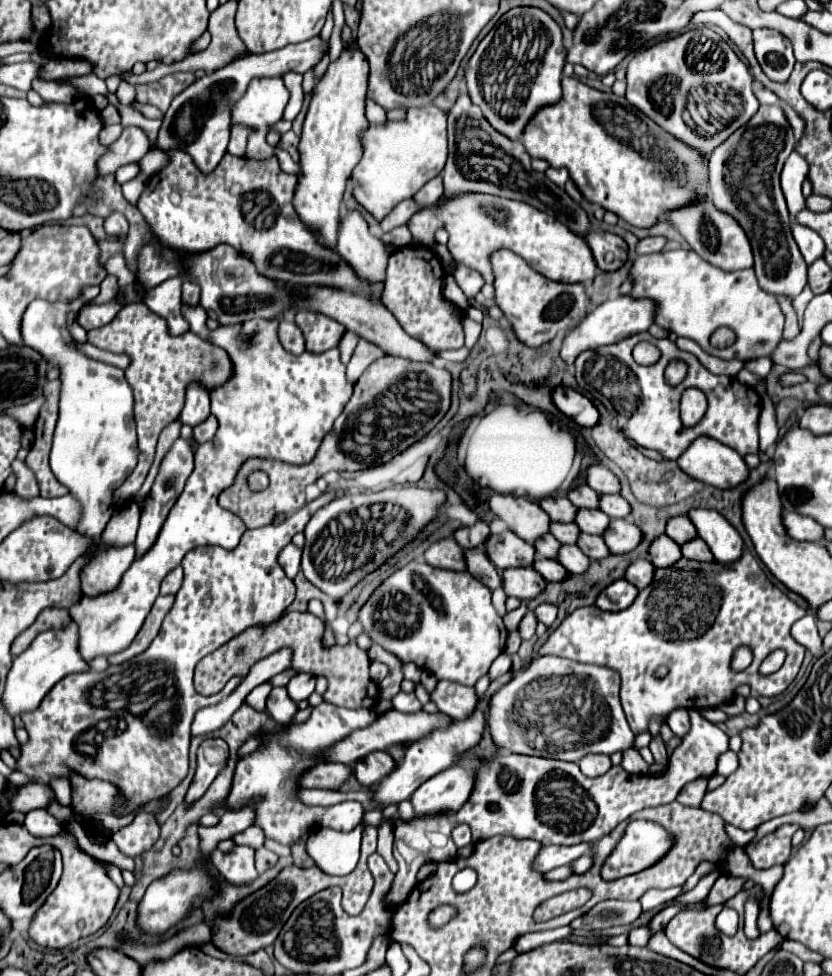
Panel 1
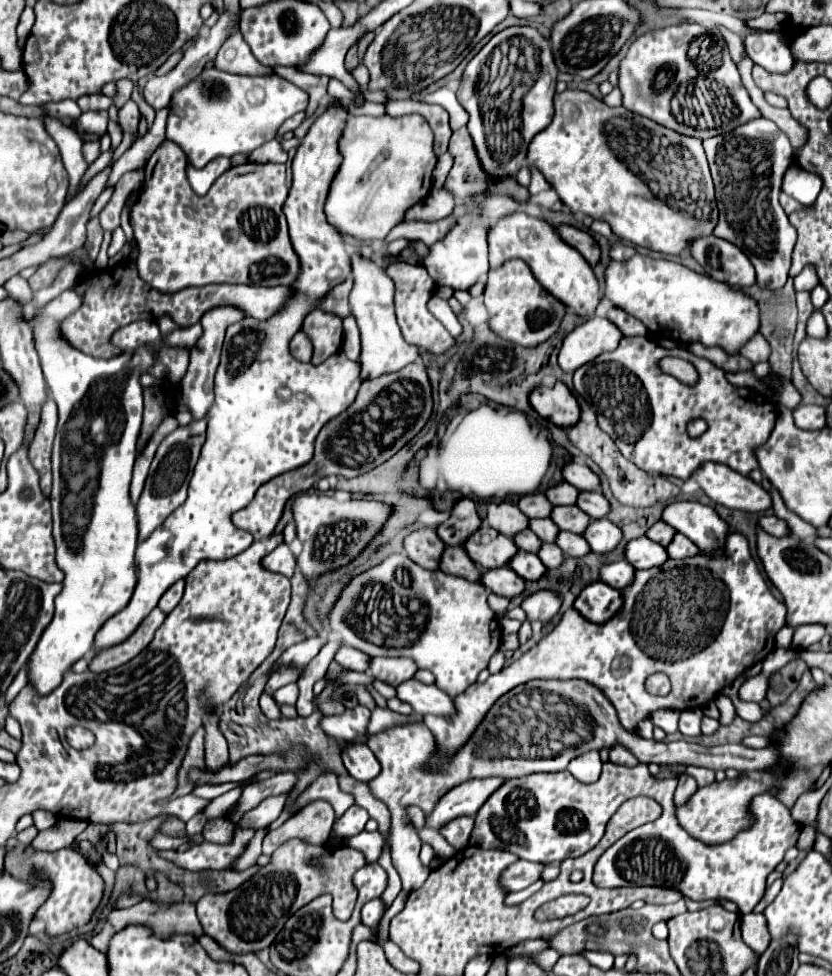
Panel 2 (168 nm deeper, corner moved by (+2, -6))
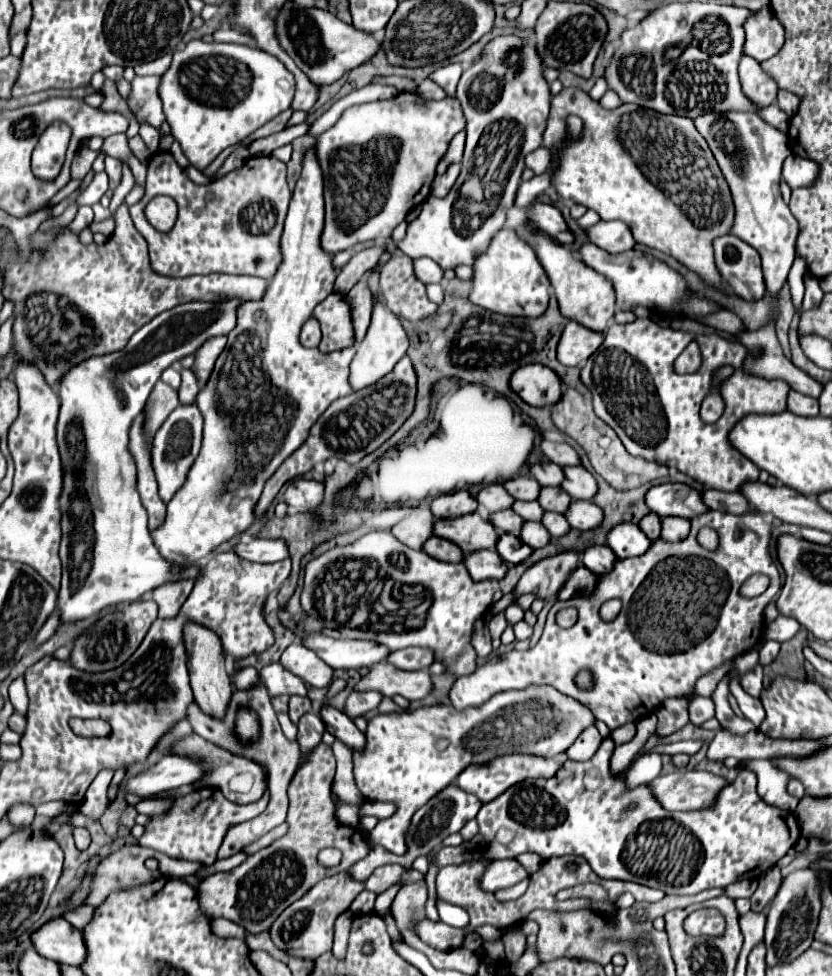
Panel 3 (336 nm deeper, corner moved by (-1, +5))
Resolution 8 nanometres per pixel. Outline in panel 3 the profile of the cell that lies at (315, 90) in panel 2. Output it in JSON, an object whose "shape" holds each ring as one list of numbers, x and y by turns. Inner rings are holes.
{"shape":[[221,28,221,30,217,30,217,32,213,34,213,40,217,40,217,42,237,42,237,44,249,44,249,46,255,44,253,38,247,38,247,36,243,36,243,34,235,34,231,28]]}

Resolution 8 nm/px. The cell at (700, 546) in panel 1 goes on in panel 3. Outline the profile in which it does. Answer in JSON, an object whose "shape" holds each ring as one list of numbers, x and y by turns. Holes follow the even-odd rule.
{"shape":[[679,516,661,518,661,538,667,542,681,542,689,534,689,520]]}

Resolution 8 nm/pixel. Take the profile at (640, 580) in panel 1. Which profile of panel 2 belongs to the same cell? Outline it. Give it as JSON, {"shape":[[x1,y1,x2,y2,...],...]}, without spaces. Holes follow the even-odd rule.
{"shape":[[618,561,612,565,604,565,604,573,600,573,600,579,610,587,622,591,626,585,632,585,634,575,636,575,636,569,628,561]]}

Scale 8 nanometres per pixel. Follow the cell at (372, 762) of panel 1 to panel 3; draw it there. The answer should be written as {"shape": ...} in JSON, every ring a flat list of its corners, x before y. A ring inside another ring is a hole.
{"shape":[[323,706,321,708,321,720,325,724,325,730,329,734,333,734,337,740,341,740,343,744,347,744,351,750,361,750,365,744,365,736,363,732,353,724,353,720,343,714,337,708,331,706]]}

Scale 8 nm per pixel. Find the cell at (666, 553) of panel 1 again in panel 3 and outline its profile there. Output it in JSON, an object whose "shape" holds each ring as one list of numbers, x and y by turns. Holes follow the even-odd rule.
{"shape":[[623,522,611,528,611,532,607,534,607,546,615,552,617,558,629,558,645,554,651,546,651,540,639,530,637,524]]}

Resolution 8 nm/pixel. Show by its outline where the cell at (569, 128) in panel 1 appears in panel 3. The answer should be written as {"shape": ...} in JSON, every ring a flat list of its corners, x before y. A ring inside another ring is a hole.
{"shape":[[563,88,551,100,551,114,545,130,545,146,549,150,563,142,563,118,567,118,567,114,579,114,587,126,587,134,583,134,583,142,575,142,575,146,567,146,563,152,559,174,555,174,555,190,559,196,595,210,601,220,625,222,631,228,635,242,673,256,685,268,699,274,709,286,727,294,727,286,723,284,713,260,713,240,731,232,735,206,727,180,707,148,707,142,695,130,693,120,685,116,659,114,655,110,651,112,637,104,623,104,615,110,603,110,601,104,591,100,583,90]]}

